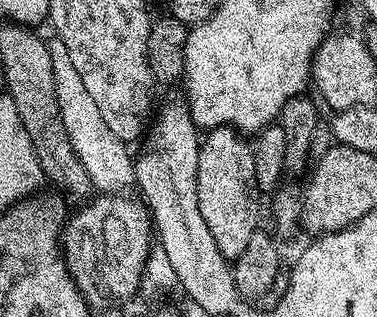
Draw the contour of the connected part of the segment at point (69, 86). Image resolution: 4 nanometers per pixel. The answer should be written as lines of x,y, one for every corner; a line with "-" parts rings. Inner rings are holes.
53,39
49,43
52,56
53,78
56,80
57,104
60,106
61,122
65,132
72,143
73,151
77,158
84,164
88,172
91,185
101,193
122,192
120,190
132,186
134,181
134,160
129,156
129,147
121,142
118,137
112,135
111,130
104,122
98,106
88,90
80,74
76,72
71,57
68,56
66,47
62,41
-
118,190
118,191
114,191

